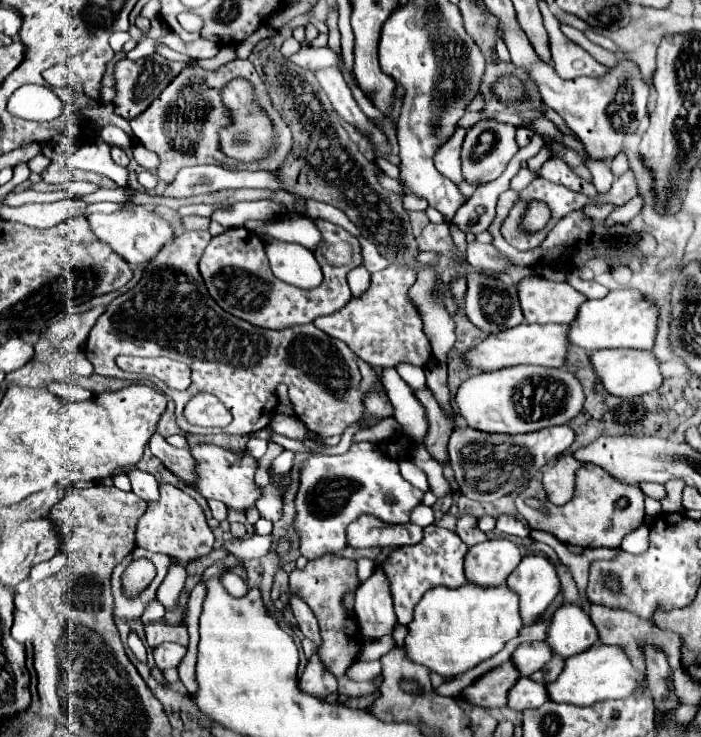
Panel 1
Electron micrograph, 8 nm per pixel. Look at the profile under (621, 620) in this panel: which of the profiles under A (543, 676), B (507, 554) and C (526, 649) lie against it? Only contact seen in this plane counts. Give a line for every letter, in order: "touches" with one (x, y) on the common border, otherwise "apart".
A: apart
B: apart
C: apart

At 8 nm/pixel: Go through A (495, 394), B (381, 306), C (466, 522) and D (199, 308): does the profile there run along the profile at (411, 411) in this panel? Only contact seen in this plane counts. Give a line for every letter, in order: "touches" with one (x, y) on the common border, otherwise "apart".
A: apart
B: touches (387, 366)
C: apart
D: touches (379, 378)

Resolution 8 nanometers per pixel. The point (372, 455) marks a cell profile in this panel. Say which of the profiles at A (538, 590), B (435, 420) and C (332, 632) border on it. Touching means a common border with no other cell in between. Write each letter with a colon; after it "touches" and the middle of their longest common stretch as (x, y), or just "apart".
A: apart
B: apart
C: touches (322, 554)

